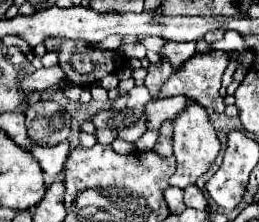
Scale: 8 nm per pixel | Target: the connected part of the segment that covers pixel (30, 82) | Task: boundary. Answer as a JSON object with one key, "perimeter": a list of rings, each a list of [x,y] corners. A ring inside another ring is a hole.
{"perimeter":[[[54,65],[54,67],[42,67],[38,71],[34,71],[30,77],[22,79],[22,85],[24,89],[32,89],[32,91],[44,91],[52,85],[58,85],[62,83],[64,79],[64,71],[60,65]]]}

